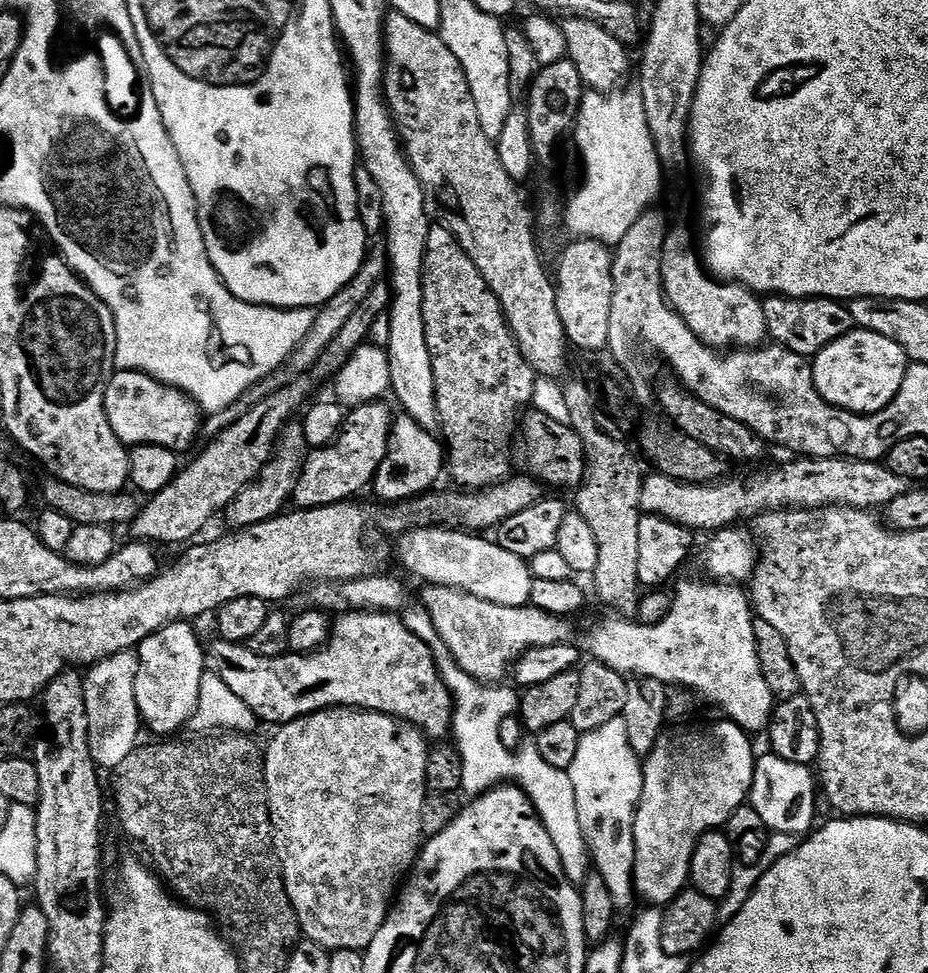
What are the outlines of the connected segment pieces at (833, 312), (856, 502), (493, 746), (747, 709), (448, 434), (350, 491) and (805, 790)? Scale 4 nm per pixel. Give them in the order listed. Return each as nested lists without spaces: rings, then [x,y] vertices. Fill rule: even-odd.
[[[769,295],[763,305],[769,337],[779,347],[789,348],[794,354],[805,358],[815,358],[826,346],[830,346],[830,342],[842,338],[854,328],[850,310],[838,300],[794,300],[786,296]]]
[[[796,458],[793,461],[793,464],[782,465],[769,476],[760,472],[757,476],[746,477],[745,480],[724,478],[707,486],[685,484],[682,480],[671,480],[663,474],[648,474],[644,476],[640,506],[649,516],[661,516],[697,533],[711,534],[719,532],[721,528],[733,527],[740,519],[751,521],[759,518],[765,512],[833,506],[880,510],[910,488],[909,481],[894,474],[880,462],[843,458]]]
[[[410,600],[402,610],[404,625],[432,651],[432,657],[440,677],[448,693],[452,695],[452,730],[455,747],[462,762],[461,789],[469,797],[475,798],[490,788],[515,782],[527,792],[536,808],[536,815],[546,826],[550,834],[550,842],[554,842],[554,850],[558,850],[558,858],[562,858],[564,872],[570,882],[583,885],[590,871],[590,853],[588,843],[584,840],[582,826],[578,822],[578,802],[574,798],[574,786],[570,782],[567,769],[550,766],[542,754],[539,754],[535,741],[525,741],[517,751],[505,748],[499,738],[499,724],[504,716],[511,716],[520,707],[520,696],[517,689],[489,686],[483,680],[476,680],[450,654],[446,642],[434,630],[432,615],[426,610],[423,601]]]
[[[688,580],[674,588],[674,599],[670,614],[654,626],[642,626],[619,619],[604,620],[597,628],[588,632],[587,655],[593,660],[610,666],[625,677],[654,678],[666,686],[679,686],[697,697],[705,696],[712,704],[721,708],[723,715],[749,734],[763,733],[767,729],[774,711],[774,697],[758,662],[758,650],[754,638],[754,609],[743,587],[732,582],[708,582]]]
[[[443,226],[429,227],[428,237],[426,238],[424,277],[422,278],[422,322],[424,323],[426,346],[430,350],[430,366],[434,368],[436,409],[440,419],[438,428],[439,431],[444,431],[442,440],[447,448],[446,468],[447,471],[452,471],[452,480],[456,483],[453,485],[459,486],[464,490],[479,490],[481,488],[489,488],[491,484],[501,484],[504,480],[509,479],[514,472],[514,469],[512,469],[512,436],[514,440],[518,432],[518,417],[533,403],[532,395],[535,390],[537,374],[528,365],[526,358],[522,358],[522,354],[518,350],[518,342],[514,338],[510,326],[504,321],[502,306],[498,302],[498,298],[494,298],[486,278],[482,278],[478,266],[474,266],[474,262],[468,257],[464,247],[456,240],[456,235],[449,228]]]
[[[384,402],[358,405],[347,413],[342,427],[335,440],[323,448],[312,448],[304,457],[304,465],[300,471],[300,477],[296,483],[294,504],[297,509],[321,508],[331,504],[343,504],[351,501],[364,487],[375,481],[377,472],[384,465],[390,451],[388,439],[394,436],[394,415]]]
[[[775,754],[761,755],[756,761],[756,769],[754,770],[754,782],[750,793],[750,806],[754,810],[758,810],[758,818],[762,818],[762,822],[773,833],[785,832],[786,834],[803,837],[805,834],[813,831],[816,820],[816,792],[818,796],[818,780],[814,775],[813,769],[806,764],[795,764],[794,762],[786,762],[782,758],[778,758]]]

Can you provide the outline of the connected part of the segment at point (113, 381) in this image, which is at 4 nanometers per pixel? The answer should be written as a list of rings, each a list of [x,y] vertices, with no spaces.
[[[116,370],[104,385],[104,413],[110,430],[125,446],[153,444],[183,454],[202,432],[202,413],[190,397],[144,372]]]

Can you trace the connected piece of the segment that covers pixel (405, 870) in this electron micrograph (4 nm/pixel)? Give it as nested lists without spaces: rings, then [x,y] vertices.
[[[327,708],[326,710],[315,712],[309,716],[300,716],[298,719],[292,720],[289,724],[279,725],[273,732],[276,733],[273,734],[272,741],[269,742],[268,748],[266,744],[262,752],[264,781],[266,782],[266,794],[268,795],[268,809],[270,810],[270,818],[272,819],[272,841],[276,844],[276,857],[280,860],[280,869],[284,875],[284,889],[290,898],[290,902],[294,906],[296,916],[300,919],[300,931],[307,939],[313,940],[315,944],[320,944],[323,948],[329,950],[341,948],[342,950],[364,952],[370,946],[370,942],[374,942],[378,930],[384,924],[384,919],[387,918],[390,909],[393,907],[394,897],[397,895],[402,881],[411,873],[420,855],[422,847],[422,822],[420,818],[422,816],[422,806],[424,805],[426,797],[429,795],[428,787],[426,786],[426,762],[428,761],[428,753],[430,751],[429,741],[426,739],[424,733],[419,728],[415,728],[413,724],[407,724],[406,721],[399,720],[397,716],[387,716],[381,712],[371,712],[365,708]]]

